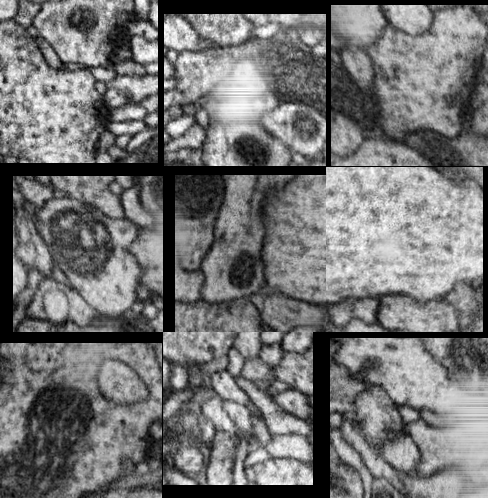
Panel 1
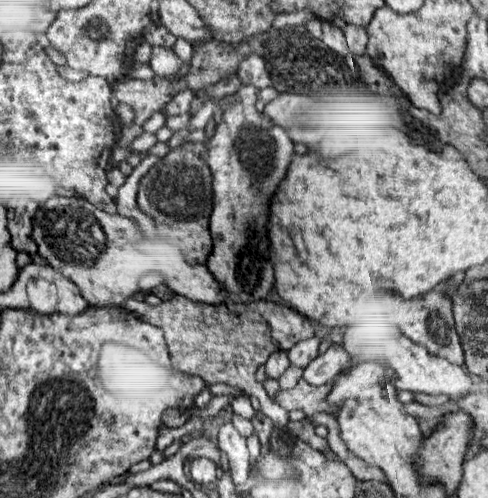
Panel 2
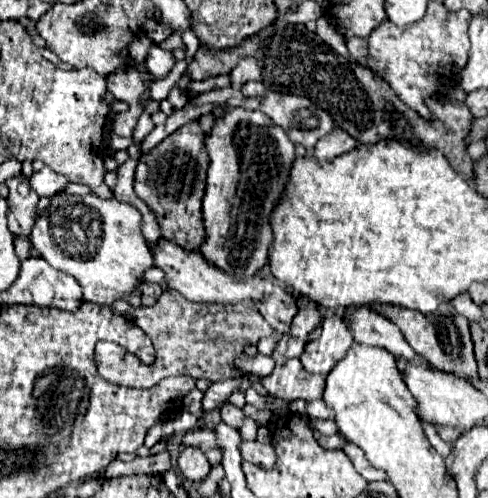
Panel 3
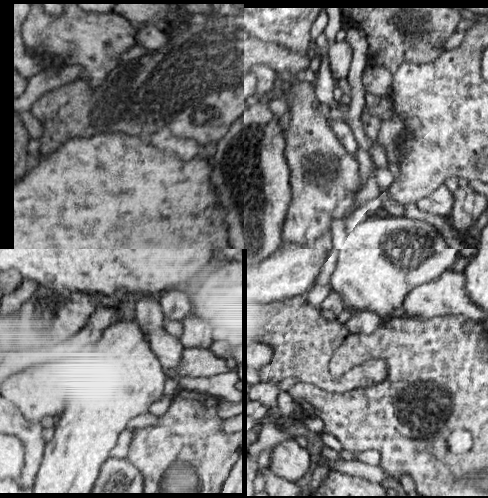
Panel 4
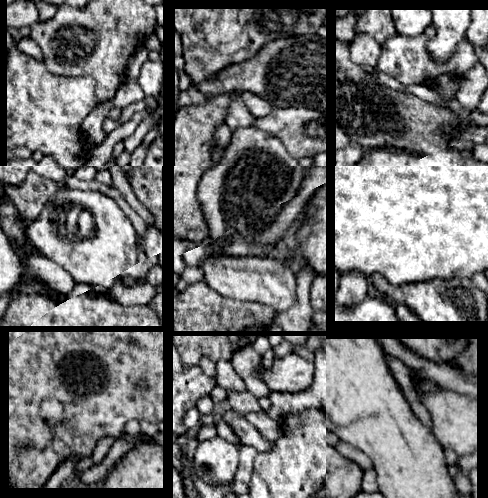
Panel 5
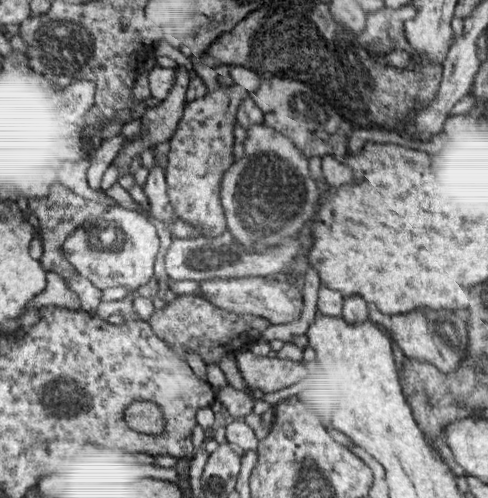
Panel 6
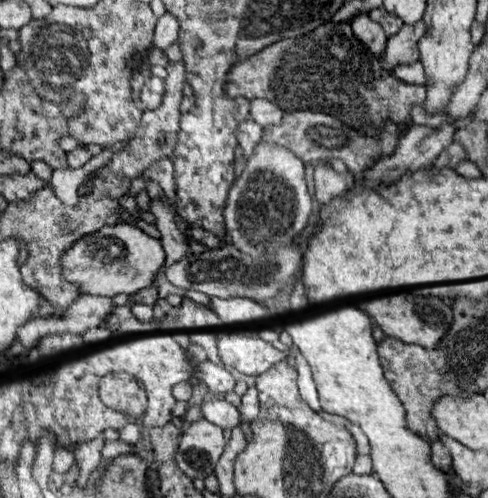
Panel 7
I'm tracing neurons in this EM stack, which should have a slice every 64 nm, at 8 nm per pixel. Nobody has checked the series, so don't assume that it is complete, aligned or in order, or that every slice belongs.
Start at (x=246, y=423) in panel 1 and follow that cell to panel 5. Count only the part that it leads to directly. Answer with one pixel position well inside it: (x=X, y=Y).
(x=242, y=403)

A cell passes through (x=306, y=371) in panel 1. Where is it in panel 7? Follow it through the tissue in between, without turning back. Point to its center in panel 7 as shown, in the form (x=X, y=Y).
(x=252, y=356)

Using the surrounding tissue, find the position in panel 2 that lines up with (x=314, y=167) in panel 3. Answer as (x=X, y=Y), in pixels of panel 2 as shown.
(x=316, y=170)

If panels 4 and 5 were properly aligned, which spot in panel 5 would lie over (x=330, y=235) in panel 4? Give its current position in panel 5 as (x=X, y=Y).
(x=145, y=234)

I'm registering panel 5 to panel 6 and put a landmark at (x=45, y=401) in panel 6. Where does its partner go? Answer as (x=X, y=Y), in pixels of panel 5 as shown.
(x=64, y=376)

